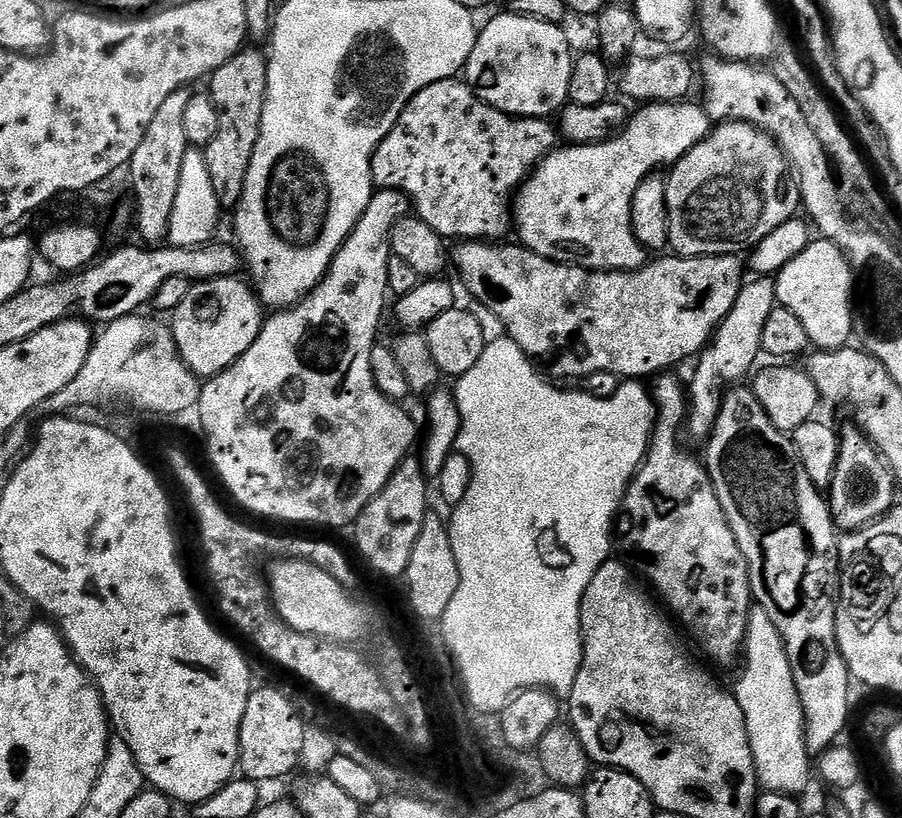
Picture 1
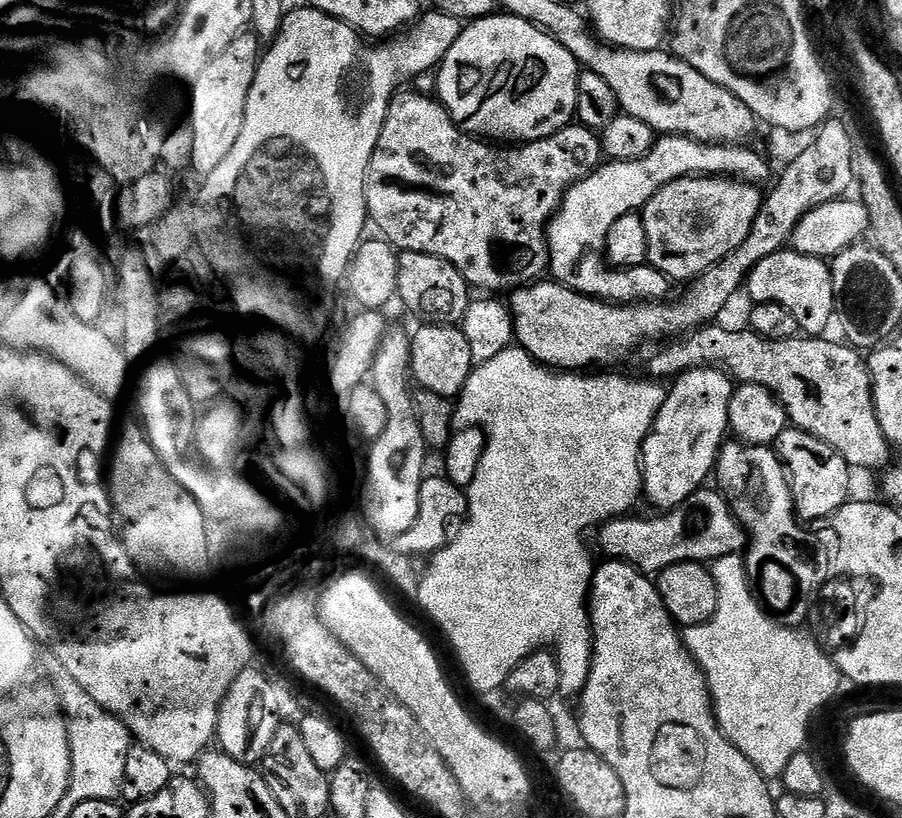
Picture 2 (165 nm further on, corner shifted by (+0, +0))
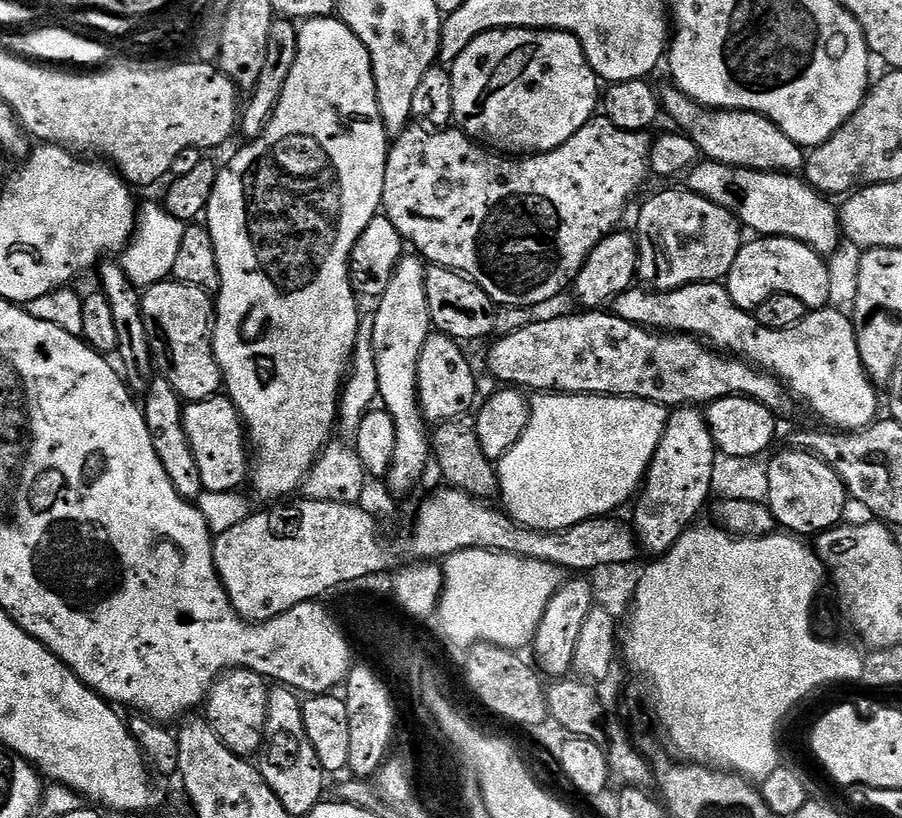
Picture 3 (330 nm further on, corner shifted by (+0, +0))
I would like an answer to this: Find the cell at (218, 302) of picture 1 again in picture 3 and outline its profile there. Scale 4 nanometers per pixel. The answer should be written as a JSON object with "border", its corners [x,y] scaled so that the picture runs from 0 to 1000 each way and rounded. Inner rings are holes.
{"border":[[[187,340],[159,353],[155,378],[176,463],[185,467],[204,491],[241,483],[246,474],[246,461],[235,422],[236,363],[220,350],[200,347]]]}

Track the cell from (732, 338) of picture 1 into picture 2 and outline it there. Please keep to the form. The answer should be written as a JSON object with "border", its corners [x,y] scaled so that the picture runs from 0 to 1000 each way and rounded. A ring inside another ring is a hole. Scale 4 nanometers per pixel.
{"border":[[[782,447],[767,450],[748,461],[739,476],[734,501],[723,518],[723,528],[715,535],[713,550],[713,605],[727,623],[744,623],[761,615],[765,608],[786,590],[787,583],[793,578],[794,562],[798,557],[798,549],[805,542],[809,520],[807,502],[814,480],[814,465],[800,450]]]}

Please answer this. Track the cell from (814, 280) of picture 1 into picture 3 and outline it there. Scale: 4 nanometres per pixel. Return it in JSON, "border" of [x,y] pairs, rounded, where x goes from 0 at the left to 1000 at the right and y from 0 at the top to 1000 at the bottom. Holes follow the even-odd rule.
{"border":[[[849,289],[846,291],[834,291],[834,293],[824,300],[814,315],[814,325],[809,325],[805,339],[805,351],[809,364],[819,374],[837,379],[849,364],[858,359],[880,359],[894,373],[897,379],[914,379],[919,375],[918,366],[922,362],[922,333],[918,329],[919,319],[907,312],[897,298],[890,298],[884,293],[877,293],[870,289]]]}

